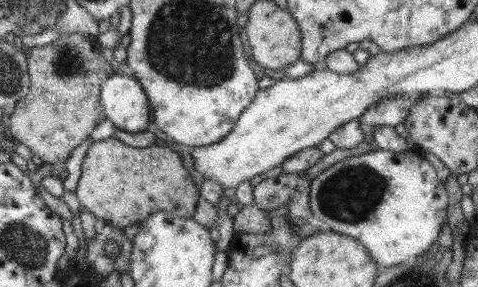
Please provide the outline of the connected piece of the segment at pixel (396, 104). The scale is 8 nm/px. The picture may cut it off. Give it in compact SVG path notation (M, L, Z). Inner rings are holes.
M393 96L393 98L385 98L385 100L377 102L375 106L369 106L367 112L359 118L366 140L368 142L372 140L371 132L375 127L395 127L397 124L403 123L412 104L408 98Z

